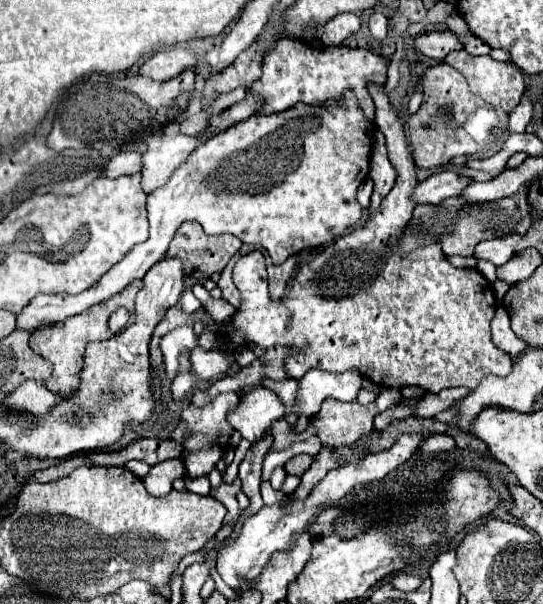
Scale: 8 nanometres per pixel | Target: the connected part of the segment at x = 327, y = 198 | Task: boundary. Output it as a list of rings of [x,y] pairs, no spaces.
[[[348,92],[344,96],[342,102],[334,102],[334,104],[328,104],[328,106],[306,106],[306,104],[296,104],[294,108],[290,110],[284,110],[284,112],[278,112],[278,114],[270,114],[270,116],[264,116],[264,114],[254,114],[250,118],[246,118],[244,122],[238,122],[234,124],[232,128],[224,130],[222,134],[216,134],[212,138],[208,138],[196,152],[192,152],[186,162],[182,166],[178,166],[172,174],[172,178],[156,188],[152,194],[148,194],[148,220],[150,220],[150,238],[138,246],[134,246],[112,270],[108,270],[108,274],[104,274],[104,278],[100,278],[96,284],[92,284],[88,290],[80,292],[80,294],[38,294],[20,314],[18,314],[18,328],[26,328],[26,330],[32,330],[36,328],[40,322],[60,322],[60,320],[66,320],[68,316],[74,316],[74,314],[80,314],[100,302],[106,302],[108,298],[120,294],[132,280],[142,280],[144,274],[164,258],[166,250],[168,250],[168,244],[172,242],[176,230],[182,226],[182,222],[186,220],[196,220],[210,236],[218,236],[218,234],[232,234],[236,238],[240,238],[242,242],[246,244],[256,244],[256,246],[262,246],[268,250],[270,258],[274,264],[282,264],[286,258],[298,254],[300,250],[304,248],[316,248],[316,246],[322,246],[326,242],[332,242],[336,240],[338,236],[342,236],[350,226],[354,226],[360,218],[362,218],[362,206],[356,202],[356,190],[358,186],[368,178],[368,162],[370,162],[370,150],[372,150],[372,134],[374,134],[374,126],[372,122],[368,122],[362,114],[362,110],[358,110],[356,106],[356,98]]]

